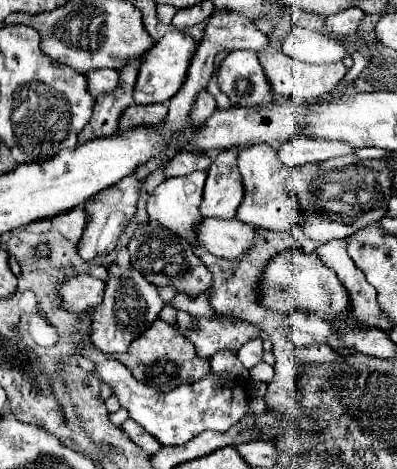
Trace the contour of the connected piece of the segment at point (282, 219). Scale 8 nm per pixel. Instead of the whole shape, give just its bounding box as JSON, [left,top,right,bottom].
[236,146,300,230]

